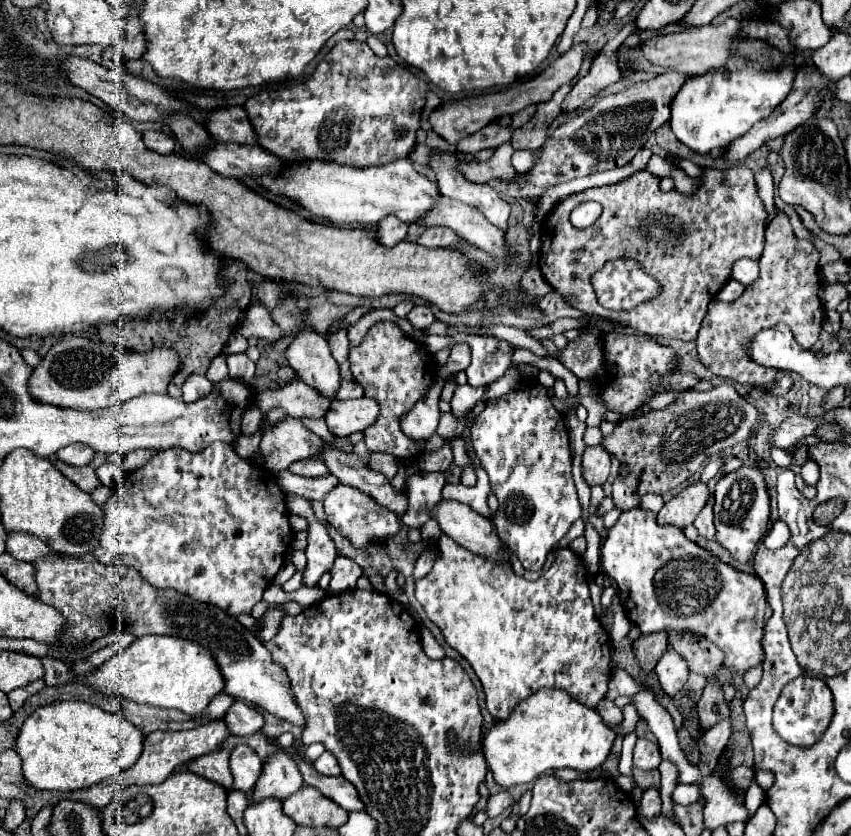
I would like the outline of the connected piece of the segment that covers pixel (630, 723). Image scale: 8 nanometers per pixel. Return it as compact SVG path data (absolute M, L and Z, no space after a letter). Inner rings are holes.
M628 704L628 706L624 706L624 722L622 722L622 730L616 730L620 736L624 736L624 734L628 734L634 726L636 726L636 722L640 720L640 716L638 716L638 712Z

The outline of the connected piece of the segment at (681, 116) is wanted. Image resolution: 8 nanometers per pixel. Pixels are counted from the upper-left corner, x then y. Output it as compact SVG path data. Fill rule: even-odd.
M732 58L724 68L706 72L702 76L692 76L688 82L684 82L684 86L680 88L672 102L670 128L674 136L694 152L706 154L716 148L726 148L732 140L744 136L756 122L768 118L772 110L788 96L788 92L792 90L792 82L794 68L790 68L788 64L784 64L780 70L772 70L766 68L764 64L746 64L742 58Z

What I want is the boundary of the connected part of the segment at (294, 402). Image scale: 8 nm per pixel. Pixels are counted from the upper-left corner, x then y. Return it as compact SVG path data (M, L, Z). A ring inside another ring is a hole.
M302 380L288 382L280 390L262 390L256 404L262 418L266 418L272 408L282 408L292 418L310 416L314 420L324 420L324 412L328 412L328 400Z

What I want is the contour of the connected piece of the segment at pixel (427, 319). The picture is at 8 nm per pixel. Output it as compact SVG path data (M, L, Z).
M414 306L410 310L410 314L406 316L406 320L414 326L414 328L428 328L432 322L434 322L434 314L428 306Z

